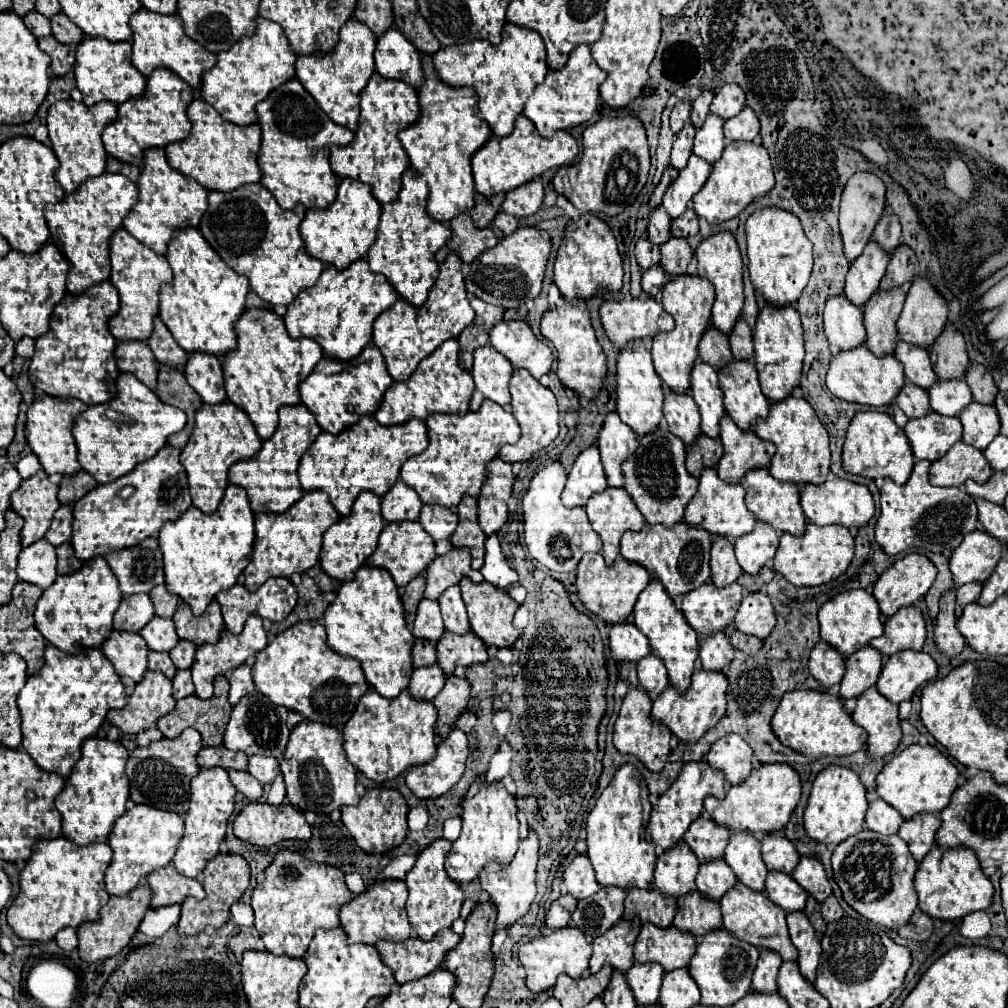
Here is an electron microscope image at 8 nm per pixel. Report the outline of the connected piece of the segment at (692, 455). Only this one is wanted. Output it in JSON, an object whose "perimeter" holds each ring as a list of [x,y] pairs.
{"perimeter":[[[700,435],[700,441],[696,441],[696,445],[692,445],[692,449],[686,455],[686,469],[692,477],[700,477],[702,469],[706,467],[716,467],[718,461],[722,459],[722,441],[710,441],[710,437]]]}

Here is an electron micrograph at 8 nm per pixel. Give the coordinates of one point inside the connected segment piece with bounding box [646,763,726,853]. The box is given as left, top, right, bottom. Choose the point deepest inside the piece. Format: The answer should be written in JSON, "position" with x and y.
{"position":[681,805]}

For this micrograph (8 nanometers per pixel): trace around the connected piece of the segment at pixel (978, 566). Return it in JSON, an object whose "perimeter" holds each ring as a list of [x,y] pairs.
{"perimeter":[[[968,533],[968,537],[964,537],[960,547],[956,547],[950,557],[950,571],[956,587],[974,581],[984,583],[1000,561],[1000,553],[1002,545],[992,541],[992,537],[986,533]]]}

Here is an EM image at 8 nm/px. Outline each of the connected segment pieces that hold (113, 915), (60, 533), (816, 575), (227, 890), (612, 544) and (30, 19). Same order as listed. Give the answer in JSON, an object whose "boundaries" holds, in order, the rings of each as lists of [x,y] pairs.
{"boundaries":[[[[138,885],[136,889],[132,889],[132,895],[110,897],[110,901],[100,909],[100,921],[84,923],[78,929],[80,959],[86,963],[96,963],[96,961],[104,961],[108,957],[118,955],[134,937],[140,921],[144,919],[144,913],[148,911],[150,899],[152,899],[152,891],[146,885]]],[[[62,505],[56,511],[56,515],[52,519],[52,525],[50,525],[48,533],[46,533],[48,543],[52,543],[54,547],[58,547],[62,543],[68,543],[70,541],[70,533],[72,533],[70,523],[72,523],[72,507],[70,505]]],[[[808,525],[804,537],[792,537],[790,533],[782,535],[772,567],[796,587],[816,587],[840,577],[848,569],[852,557],[854,557],[854,537],[850,535],[848,529],[840,525],[828,527]]],[[[220,853],[206,865],[202,885],[206,891],[206,899],[204,901],[192,901],[192,897],[188,897],[188,901],[184,901],[184,905],[182,905],[182,915],[178,921],[178,933],[184,937],[208,933],[206,929],[220,929],[228,921],[232,903],[240,901],[244,891],[250,885],[250,867],[240,855],[230,855],[230,853],[222,855]]],[[[606,489],[588,501],[586,513],[592,529],[600,535],[604,549],[602,557],[612,565],[620,555],[620,539],[626,531],[640,531],[644,517],[632,505],[632,499],[624,489]]],[[[32,11],[28,13],[28,17],[24,17],[24,23],[26,27],[36,35],[36,37],[48,37],[52,31],[50,31],[50,19]]]]}

